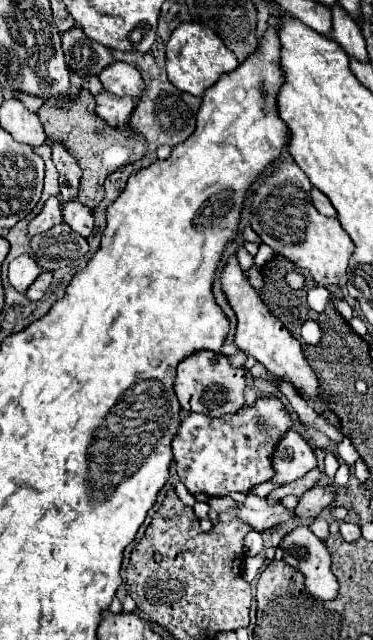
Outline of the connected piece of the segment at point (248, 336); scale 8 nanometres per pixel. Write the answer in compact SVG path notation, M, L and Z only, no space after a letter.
M230 256L226 266L222 268L222 292L228 300L228 304L232 306L234 314L236 314L236 336L234 336L234 344L238 350L254 356L260 364L264 364L264 368L268 372L272 372L274 376L278 376L280 380L292 382L296 388L300 388L304 394L308 394L314 402L322 402L320 394L318 394L318 378L312 372L312 368L308 366L300 342L296 338L290 336L290 332L282 326L282 322L266 308L266 304L260 300L258 292L252 288L252 284L248 282L246 274L242 272L236 256Z

